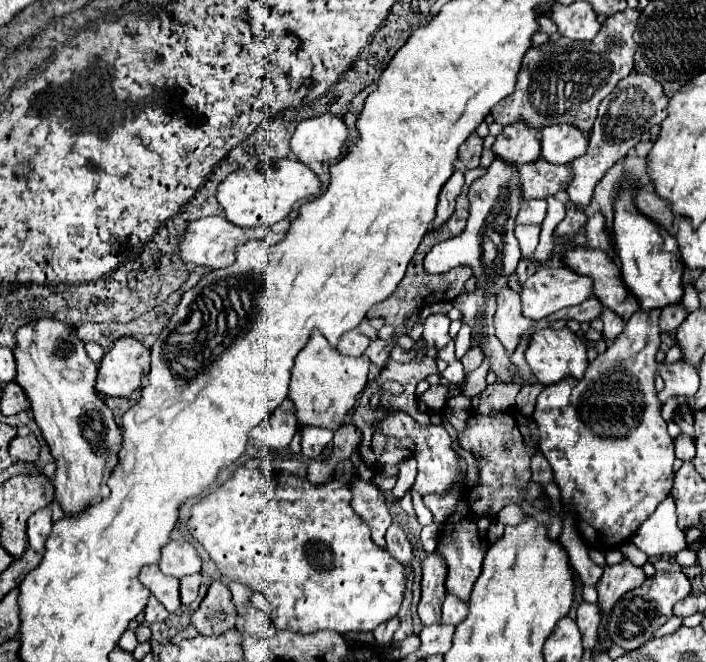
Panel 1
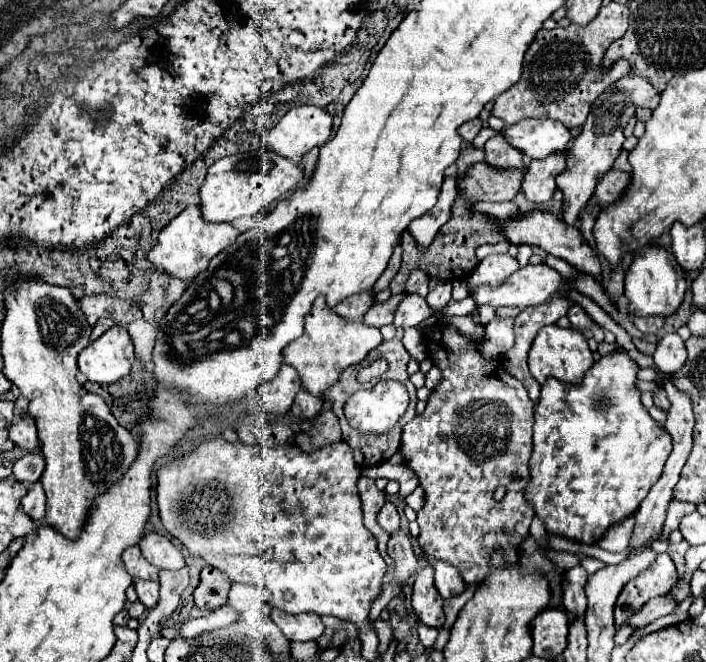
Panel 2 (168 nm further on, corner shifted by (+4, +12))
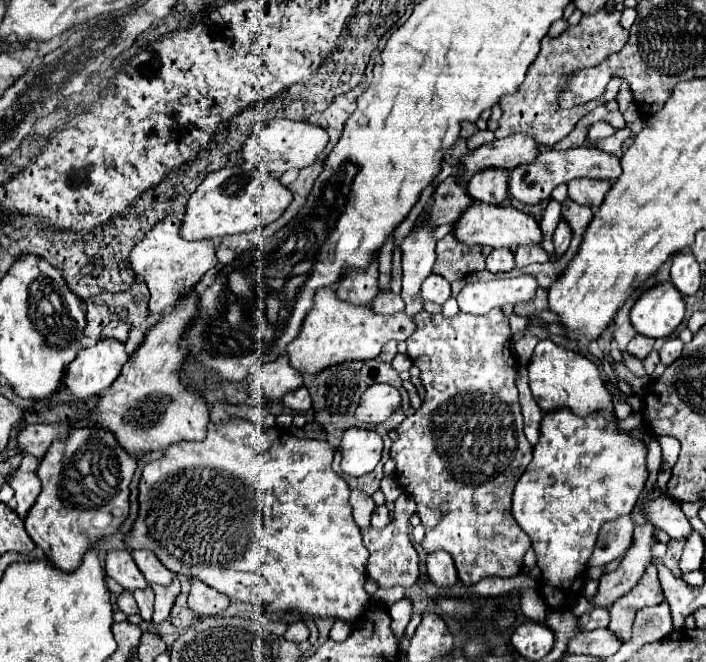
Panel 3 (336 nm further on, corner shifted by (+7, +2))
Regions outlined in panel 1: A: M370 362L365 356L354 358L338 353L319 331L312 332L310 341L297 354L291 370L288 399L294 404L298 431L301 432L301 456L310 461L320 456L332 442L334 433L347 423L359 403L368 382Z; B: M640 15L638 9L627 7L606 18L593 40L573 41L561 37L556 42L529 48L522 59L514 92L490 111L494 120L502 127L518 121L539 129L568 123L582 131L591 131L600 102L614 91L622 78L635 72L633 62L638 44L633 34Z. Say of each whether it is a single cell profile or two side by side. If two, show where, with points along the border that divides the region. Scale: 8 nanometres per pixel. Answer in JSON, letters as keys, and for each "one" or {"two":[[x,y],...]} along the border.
{"A":{"two":[[300,431],[307,426],[316,426],[328,428],[333,433]]},"B":"one"}

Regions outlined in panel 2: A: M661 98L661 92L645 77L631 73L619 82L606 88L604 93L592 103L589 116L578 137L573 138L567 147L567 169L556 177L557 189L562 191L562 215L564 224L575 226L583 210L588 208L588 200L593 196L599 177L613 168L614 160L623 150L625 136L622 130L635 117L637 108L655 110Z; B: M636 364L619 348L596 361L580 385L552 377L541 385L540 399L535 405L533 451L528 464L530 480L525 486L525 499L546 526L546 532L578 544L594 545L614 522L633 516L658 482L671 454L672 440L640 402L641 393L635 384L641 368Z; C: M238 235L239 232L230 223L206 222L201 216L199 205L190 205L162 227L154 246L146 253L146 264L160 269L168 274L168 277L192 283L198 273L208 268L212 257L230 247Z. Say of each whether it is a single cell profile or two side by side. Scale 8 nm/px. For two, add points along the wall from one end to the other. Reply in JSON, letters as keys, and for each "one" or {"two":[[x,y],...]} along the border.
{"A":"one","B":"one","C":"one"}

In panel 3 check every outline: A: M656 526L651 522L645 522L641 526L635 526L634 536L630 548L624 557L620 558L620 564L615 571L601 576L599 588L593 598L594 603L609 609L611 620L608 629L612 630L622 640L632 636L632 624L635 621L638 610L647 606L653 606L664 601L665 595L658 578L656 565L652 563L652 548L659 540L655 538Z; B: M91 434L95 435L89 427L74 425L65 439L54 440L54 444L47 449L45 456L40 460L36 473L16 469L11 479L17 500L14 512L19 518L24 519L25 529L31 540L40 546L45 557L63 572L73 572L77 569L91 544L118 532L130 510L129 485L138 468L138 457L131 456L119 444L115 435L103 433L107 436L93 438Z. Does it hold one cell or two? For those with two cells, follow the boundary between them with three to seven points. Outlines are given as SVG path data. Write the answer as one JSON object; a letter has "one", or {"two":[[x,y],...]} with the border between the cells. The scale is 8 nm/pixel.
{"A":{"two":[[651,562],[643,570],[638,581],[623,595],[618,597],[609,608]]},"B":{"two":[[36,473],[41,482],[41,488],[24,518]]}}

